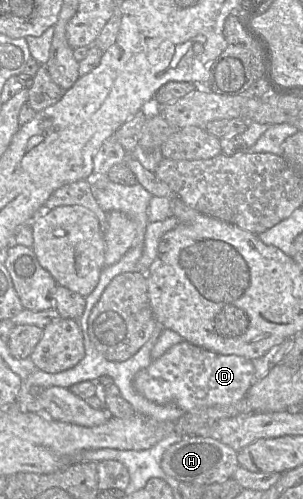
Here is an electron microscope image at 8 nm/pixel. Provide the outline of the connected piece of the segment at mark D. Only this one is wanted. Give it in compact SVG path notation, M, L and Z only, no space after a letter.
M184 340L137 372L132 385L137 393L149 401L173 404L186 413L203 407L235 403L246 397L254 382L252 360L216 353Z

